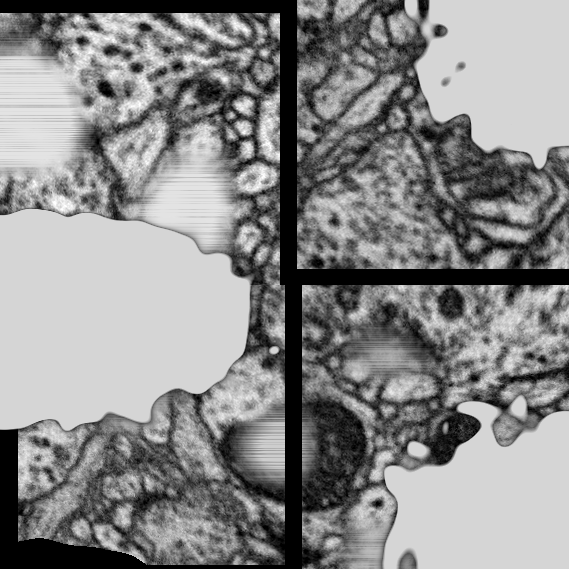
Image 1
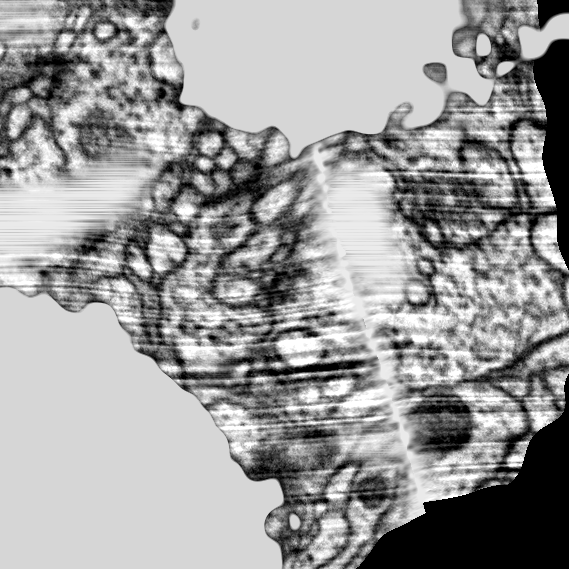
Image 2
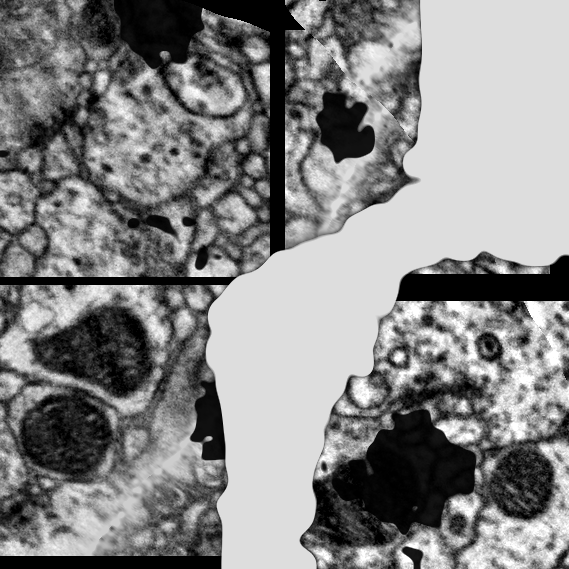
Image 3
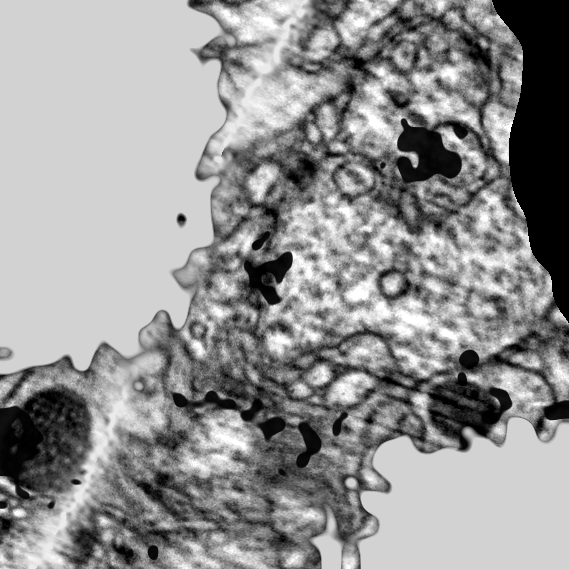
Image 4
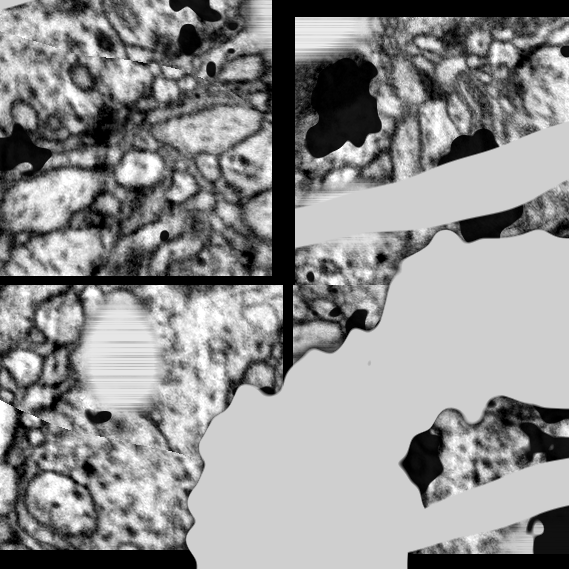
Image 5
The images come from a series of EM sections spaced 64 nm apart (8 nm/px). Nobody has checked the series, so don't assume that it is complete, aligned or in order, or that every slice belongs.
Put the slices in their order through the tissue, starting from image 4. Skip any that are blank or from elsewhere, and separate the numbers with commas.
4, 2, 5, 3, 1

